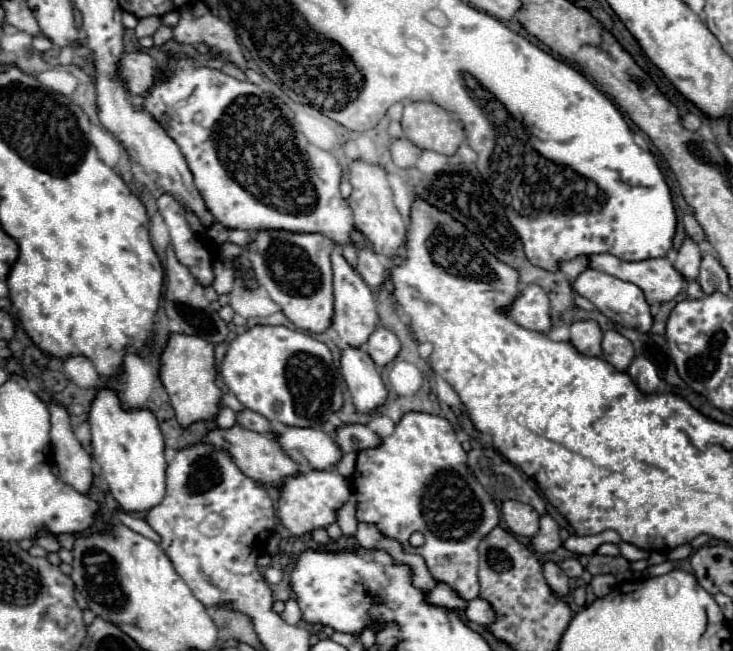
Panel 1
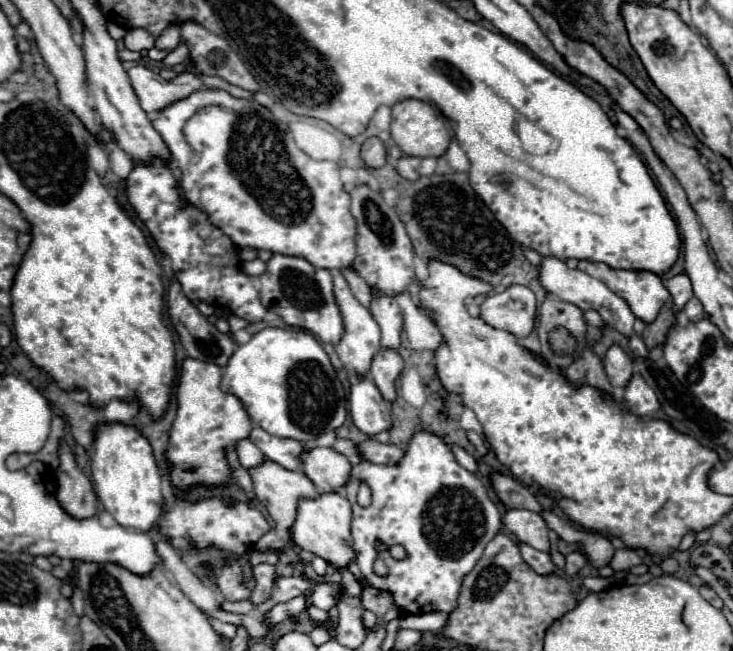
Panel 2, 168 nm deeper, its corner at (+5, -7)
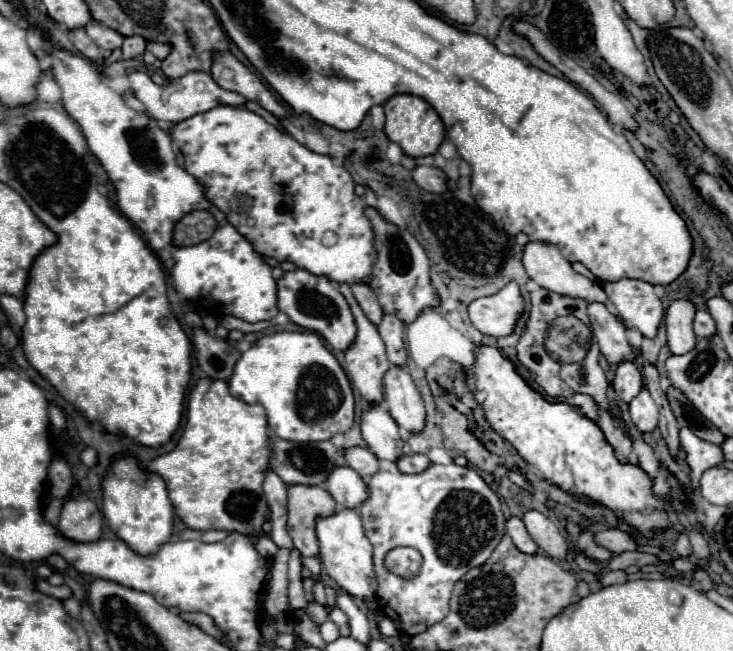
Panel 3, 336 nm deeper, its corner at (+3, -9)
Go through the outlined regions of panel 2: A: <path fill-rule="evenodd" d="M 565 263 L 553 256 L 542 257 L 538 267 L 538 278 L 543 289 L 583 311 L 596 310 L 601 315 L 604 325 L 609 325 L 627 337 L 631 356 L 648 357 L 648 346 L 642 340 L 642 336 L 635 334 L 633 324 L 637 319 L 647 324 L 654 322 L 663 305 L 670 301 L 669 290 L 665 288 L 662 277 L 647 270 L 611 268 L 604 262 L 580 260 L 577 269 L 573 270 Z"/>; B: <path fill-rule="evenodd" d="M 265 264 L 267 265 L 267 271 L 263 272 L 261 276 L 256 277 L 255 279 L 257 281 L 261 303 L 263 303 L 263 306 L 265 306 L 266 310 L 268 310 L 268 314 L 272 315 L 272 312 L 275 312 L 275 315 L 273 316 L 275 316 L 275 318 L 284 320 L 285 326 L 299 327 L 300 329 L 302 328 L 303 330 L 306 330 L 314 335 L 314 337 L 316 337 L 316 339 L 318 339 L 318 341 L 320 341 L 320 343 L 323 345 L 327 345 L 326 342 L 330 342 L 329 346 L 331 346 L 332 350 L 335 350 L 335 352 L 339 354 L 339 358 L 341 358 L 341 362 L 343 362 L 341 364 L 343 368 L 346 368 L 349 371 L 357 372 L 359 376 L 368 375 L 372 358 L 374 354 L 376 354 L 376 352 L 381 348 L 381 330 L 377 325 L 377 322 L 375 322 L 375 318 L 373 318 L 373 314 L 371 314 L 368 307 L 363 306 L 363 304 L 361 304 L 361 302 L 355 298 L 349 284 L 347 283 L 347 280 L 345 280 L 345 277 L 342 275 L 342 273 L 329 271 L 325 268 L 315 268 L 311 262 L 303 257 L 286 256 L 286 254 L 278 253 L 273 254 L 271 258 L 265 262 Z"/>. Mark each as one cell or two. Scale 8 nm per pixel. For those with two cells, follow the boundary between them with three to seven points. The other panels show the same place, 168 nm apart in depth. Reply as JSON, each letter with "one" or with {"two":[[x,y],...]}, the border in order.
{"A":{"two":[[577,269],[581,269],[600,279],[626,302],[630,311],[638,318]]},"B":{"two":[[333,272],[331,275],[332,294],[340,313],[343,330],[339,339],[331,346]]}}

